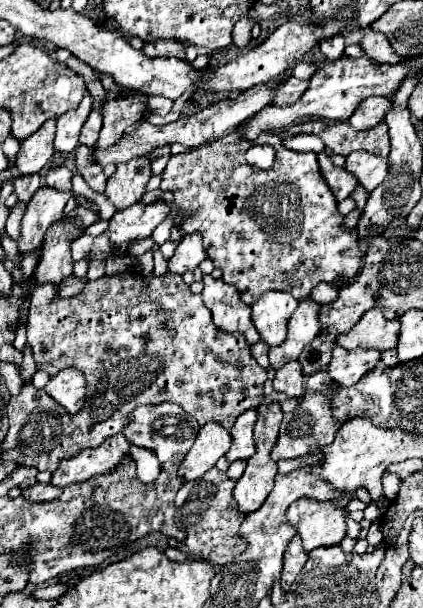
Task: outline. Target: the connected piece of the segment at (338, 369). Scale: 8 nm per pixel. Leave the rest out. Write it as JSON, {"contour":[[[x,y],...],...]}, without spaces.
{"contour":[[[335,345],[331,351],[331,361],[327,363],[327,373],[331,375],[337,387],[355,385],[369,369],[379,363],[381,353],[375,349],[357,349],[345,351],[343,347]]]}

